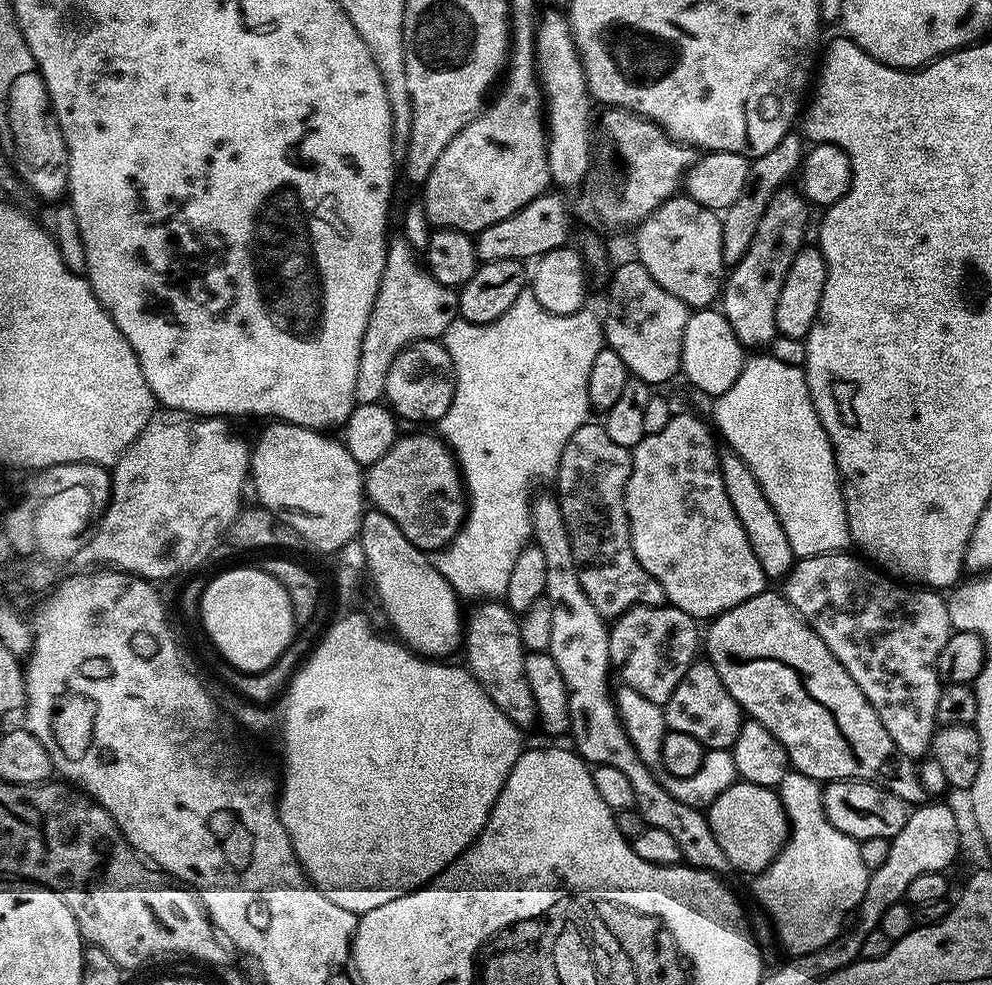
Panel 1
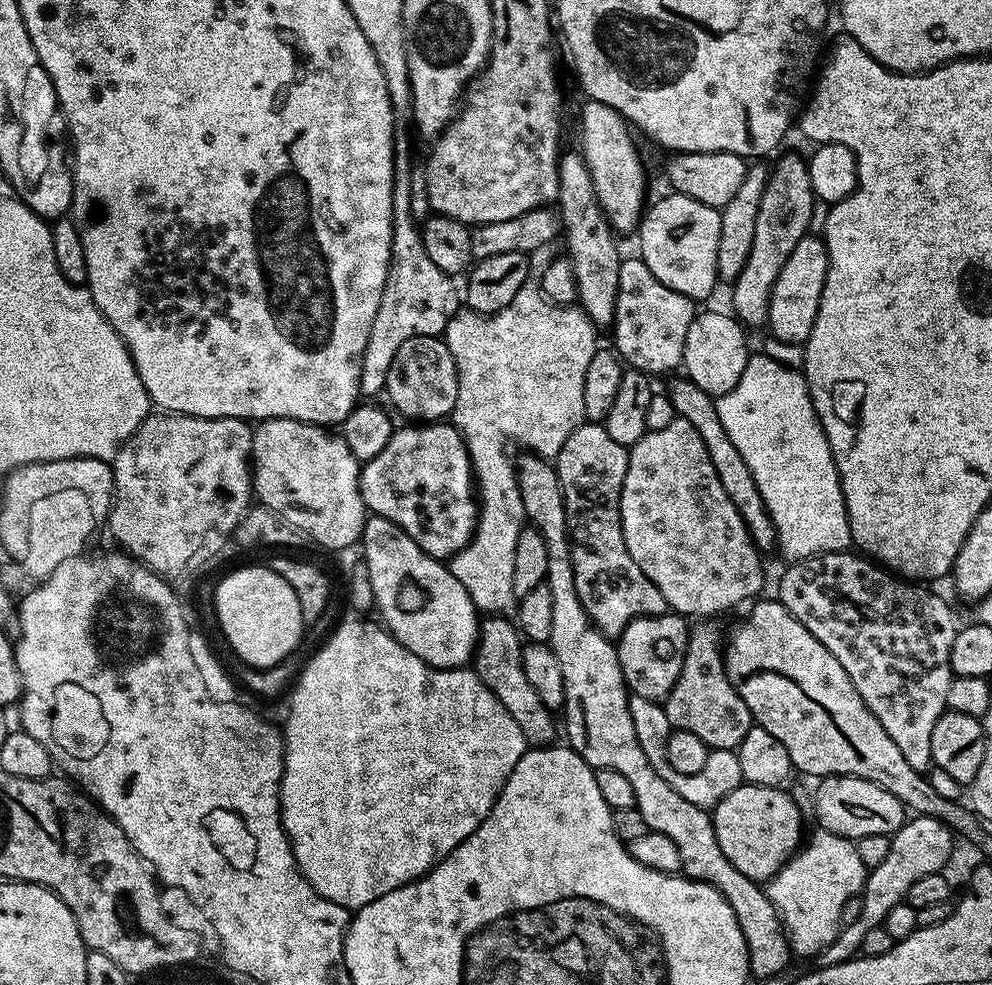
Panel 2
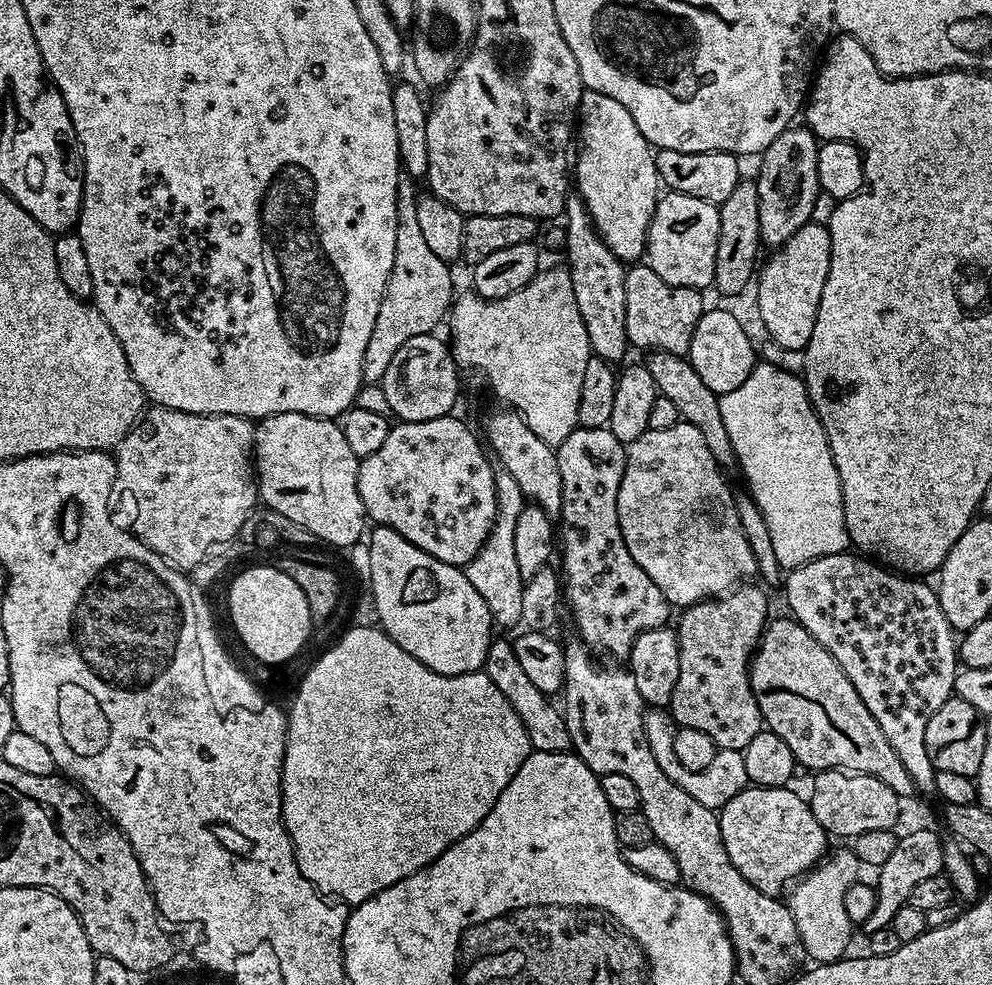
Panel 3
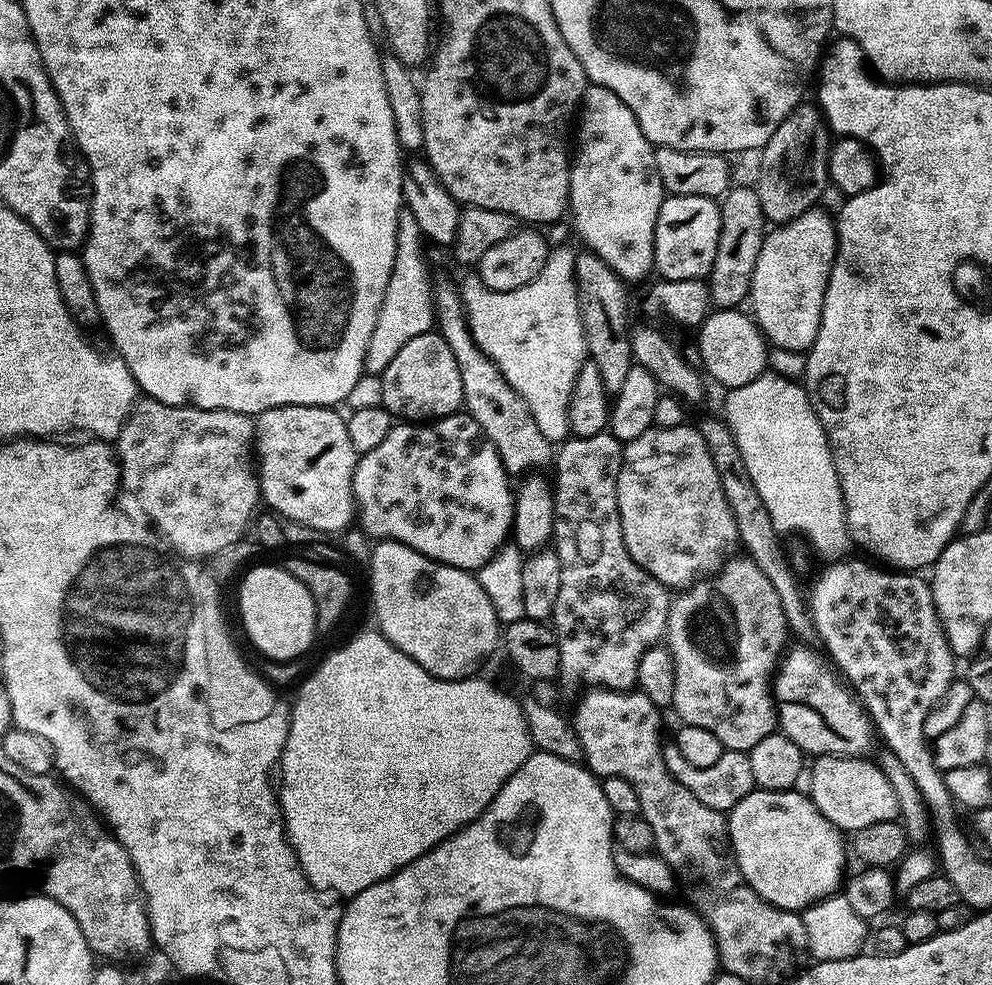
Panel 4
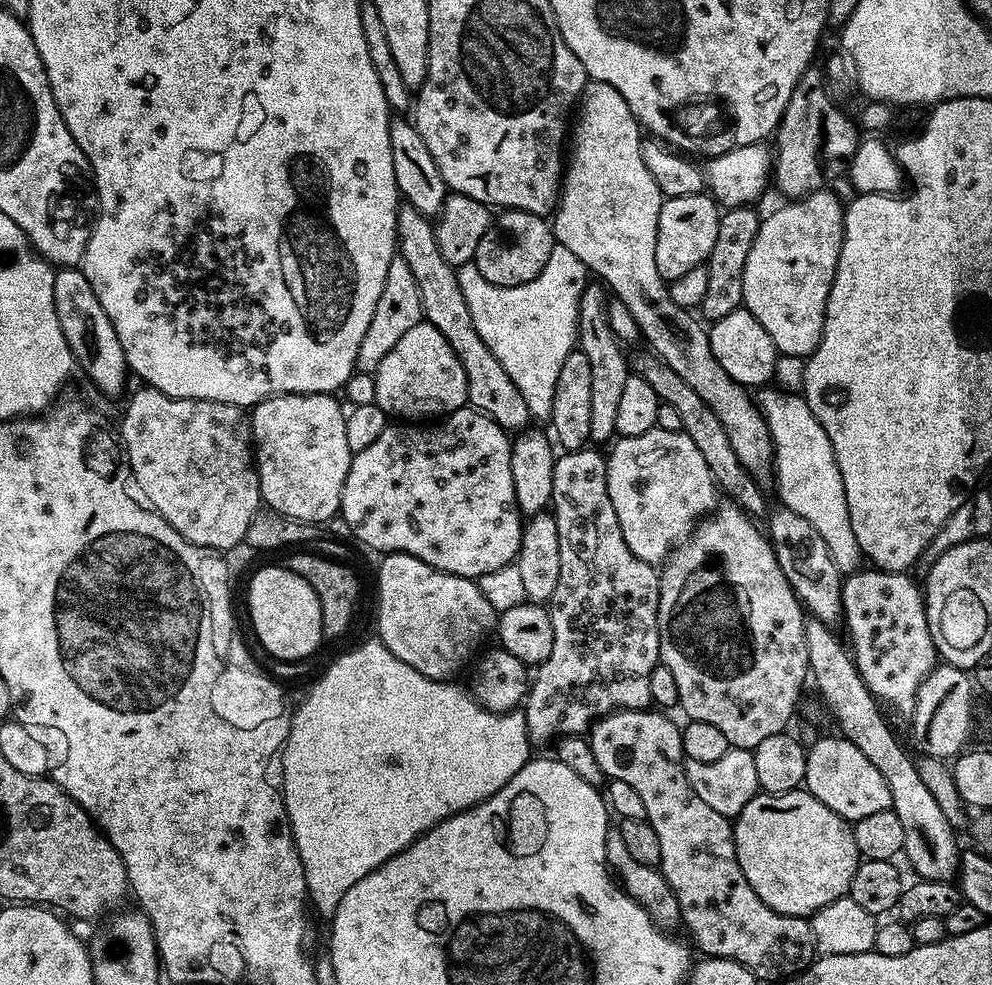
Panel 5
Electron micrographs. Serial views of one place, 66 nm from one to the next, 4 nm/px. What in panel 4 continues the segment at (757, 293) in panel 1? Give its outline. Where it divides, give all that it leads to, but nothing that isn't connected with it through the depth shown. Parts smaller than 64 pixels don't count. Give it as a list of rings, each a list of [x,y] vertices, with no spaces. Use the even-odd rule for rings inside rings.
[[[801,102],[782,126],[770,134],[770,138],[759,149],[760,177],[754,181],[754,187],[765,221],[779,226],[788,220],[798,218],[804,212],[817,207],[824,187],[829,187],[828,153],[830,151],[830,129],[820,114],[819,107],[812,102]]]

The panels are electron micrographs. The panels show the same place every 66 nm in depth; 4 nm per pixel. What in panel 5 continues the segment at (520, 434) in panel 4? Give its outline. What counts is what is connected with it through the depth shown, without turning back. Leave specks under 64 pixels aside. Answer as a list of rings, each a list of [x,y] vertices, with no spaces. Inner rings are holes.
[[[401,203],[396,210],[396,247],[398,255],[404,259],[406,266],[410,266],[410,271],[414,274],[414,282],[418,282],[418,298],[422,298],[424,320],[430,326],[434,326],[434,330],[438,330],[442,338],[446,338],[446,342],[450,342],[450,350],[458,354],[458,362],[462,362],[462,370],[466,370],[468,404],[480,412],[485,412],[491,420],[498,422],[498,426],[502,426],[505,432],[509,434],[523,432],[530,424],[526,398],[522,398],[522,390],[514,386],[514,378],[510,378],[510,374],[502,370],[502,362],[498,362],[498,358],[490,354],[490,346],[486,346],[486,342],[482,342],[482,338],[478,335],[478,330],[474,327],[474,318],[470,318],[470,306],[466,306],[466,298],[462,295],[462,286],[458,286],[456,268],[450,262],[446,262],[446,258],[442,258],[442,250],[438,250],[433,221],[418,210],[414,210],[414,206]]]

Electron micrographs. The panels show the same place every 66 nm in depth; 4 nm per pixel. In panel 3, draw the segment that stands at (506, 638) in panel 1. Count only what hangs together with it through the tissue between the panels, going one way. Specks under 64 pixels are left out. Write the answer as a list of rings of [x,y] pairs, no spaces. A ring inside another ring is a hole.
[[[493,639],[492,645],[488,648],[488,657],[484,663],[482,671],[502,690],[502,695],[506,697],[506,702],[514,706],[518,718],[522,718],[522,726],[526,726],[526,734],[530,738],[533,749],[538,752],[567,752],[572,747],[570,730],[564,721],[563,711],[559,707],[552,705],[553,701],[538,690],[538,686],[533,686],[530,678],[522,671],[522,666],[518,663],[518,658],[512,649],[513,641]]]

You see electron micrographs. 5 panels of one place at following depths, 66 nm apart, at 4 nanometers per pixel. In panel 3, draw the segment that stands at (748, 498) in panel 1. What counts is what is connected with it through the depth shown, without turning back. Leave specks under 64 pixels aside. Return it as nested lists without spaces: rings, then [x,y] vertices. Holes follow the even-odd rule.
[[[653,352],[646,360],[650,370],[650,378],[654,378],[654,386],[659,395],[670,398],[678,410],[681,421],[690,426],[698,426],[702,430],[702,438],[706,438],[706,447],[710,454],[714,454],[714,462],[721,469],[729,470],[737,467],[734,445],[730,442],[730,434],[726,434],[726,426],[722,423],[722,410],[720,409],[720,396],[698,378],[698,370],[688,359],[675,356],[669,352]]]

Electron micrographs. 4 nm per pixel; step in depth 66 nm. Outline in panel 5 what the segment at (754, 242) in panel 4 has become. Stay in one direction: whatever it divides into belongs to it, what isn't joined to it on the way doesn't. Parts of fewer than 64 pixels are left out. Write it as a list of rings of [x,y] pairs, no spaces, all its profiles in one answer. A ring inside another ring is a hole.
[[[745,206],[721,211],[718,238],[706,265],[710,283],[706,286],[706,298],[702,298],[699,306],[699,311],[704,312],[705,321],[715,322],[726,318],[726,314],[730,314],[744,303],[742,274],[746,270],[746,258],[750,254],[750,246],[754,246],[754,238],[758,238],[762,219],[761,213],[756,213],[756,210],[755,207]]]

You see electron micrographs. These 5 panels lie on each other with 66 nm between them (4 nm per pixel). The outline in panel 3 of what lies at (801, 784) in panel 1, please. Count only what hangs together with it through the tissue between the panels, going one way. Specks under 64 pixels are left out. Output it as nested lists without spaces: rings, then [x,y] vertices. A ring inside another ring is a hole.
[[[844,846],[834,852],[821,860],[811,872],[805,872],[795,881],[786,896],[794,926],[798,926],[804,955],[816,964],[833,964],[841,959],[854,931],[853,922],[847,917],[844,901],[846,890],[861,875],[859,872],[862,871],[862,865],[851,847]]]

